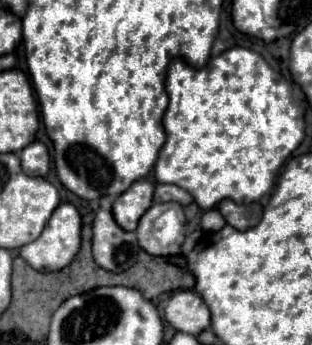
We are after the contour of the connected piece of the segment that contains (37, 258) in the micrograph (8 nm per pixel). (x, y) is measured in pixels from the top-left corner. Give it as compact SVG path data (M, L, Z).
M63 202L51 214L51 218L49 218L47 226L43 228L41 236L37 240L29 242L27 246L23 246L19 250L19 254L35 270L55 272L55 270L65 268L75 258L75 254L79 252L79 248L81 248L81 214L79 214L79 210L73 204Z

